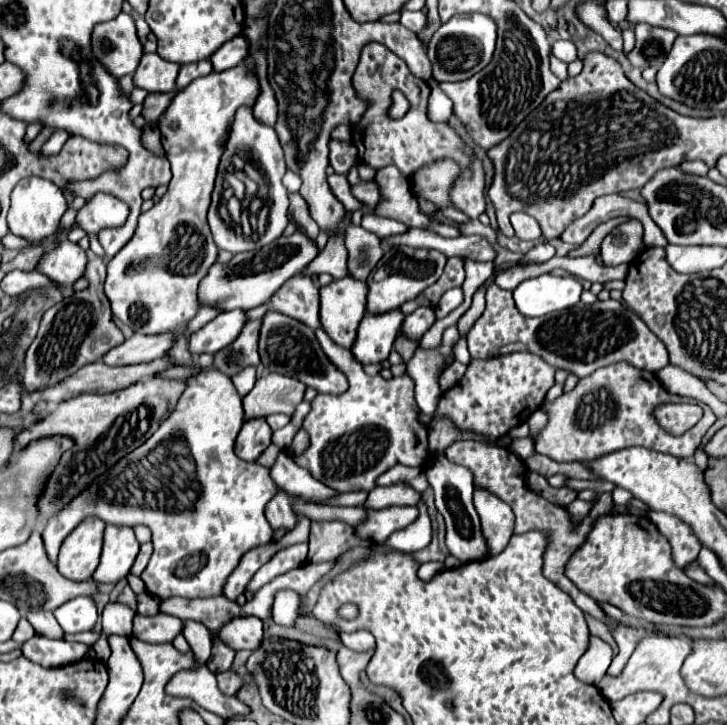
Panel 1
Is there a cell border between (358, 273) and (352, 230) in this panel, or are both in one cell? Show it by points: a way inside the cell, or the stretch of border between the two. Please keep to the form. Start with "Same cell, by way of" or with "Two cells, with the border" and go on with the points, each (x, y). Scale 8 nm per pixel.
Same cell, by way of (354, 253)

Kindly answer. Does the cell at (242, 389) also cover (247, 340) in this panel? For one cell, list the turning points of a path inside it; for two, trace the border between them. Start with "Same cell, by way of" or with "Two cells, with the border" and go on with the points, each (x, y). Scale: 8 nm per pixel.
Two cells, with the border (231, 378), (233, 375), (236, 375), (238, 372), (241, 372), (242, 368), (248, 366), (256, 366), (258, 368)

